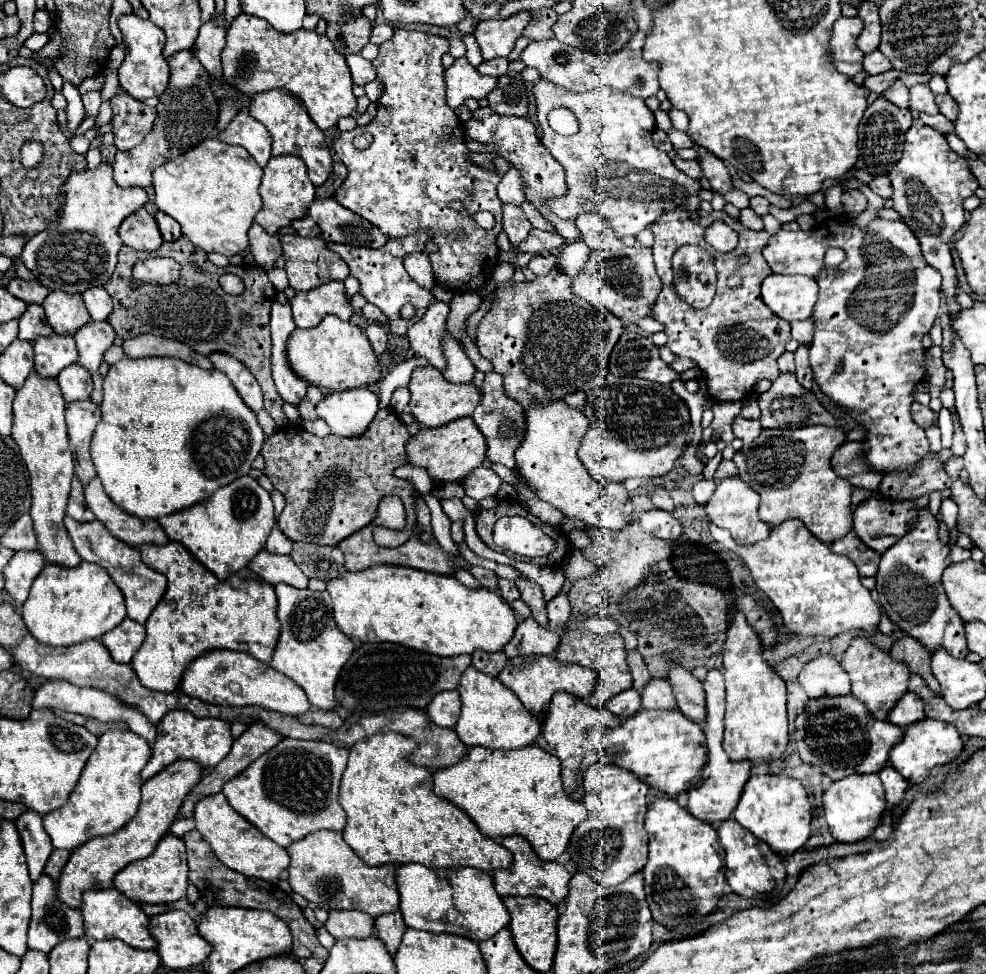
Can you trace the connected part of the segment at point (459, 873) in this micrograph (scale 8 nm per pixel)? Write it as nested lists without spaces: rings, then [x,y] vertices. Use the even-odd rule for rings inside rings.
[[[418,863],[400,865],[396,873],[400,911],[404,923],[412,929],[428,933],[452,933],[472,941],[484,941],[494,937],[500,929],[508,927],[510,915],[502,903],[502,897],[494,889],[492,875],[480,869],[430,869]]]

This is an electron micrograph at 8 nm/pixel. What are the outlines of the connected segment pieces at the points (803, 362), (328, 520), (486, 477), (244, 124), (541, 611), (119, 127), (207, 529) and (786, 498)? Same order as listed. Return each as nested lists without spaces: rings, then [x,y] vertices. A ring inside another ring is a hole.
[[[802,345],[794,355],[796,355],[796,377],[798,377],[798,383],[804,389],[812,389],[814,379],[812,379],[812,369],[810,369],[810,363],[808,363],[808,347]]]
[[[380,409],[368,427],[364,435],[358,437],[316,437],[306,431],[298,429],[278,429],[272,437],[264,441],[264,447],[260,455],[264,457],[264,469],[262,473],[268,475],[272,481],[274,489],[278,489],[286,497],[286,507],[278,517],[278,529],[290,539],[290,541],[304,541],[304,543],[318,543],[318,545],[338,545],[342,539],[348,535],[356,533],[358,529],[366,527],[368,523],[374,521],[376,517],[376,507],[384,495],[398,495],[404,503],[406,509],[406,527],[404,531],[396,533],[396,545],[402,545],[404,541],[410,539],[416,523],[416,513],[414,513],[414,497],[418,495],[414,487],[404,481],[394,477],[394,469],[406,463],[406,443],[410,435],[404,427],[404,423],[396,417],[392,409]]]
[[[476,467],[476,471],[472,471],[470,475],[464,477],[462,485],[468,497],[482,501],[484,497],[494,497],[498,493],[502,479],[490,469],[490,467]]]
[[[238,113],[228,125],[228,129],[218,135],[218,139],[230,145],[244,147],[256,159],[260,167],[264,167],[268,159],[272,157],[270,155],[270,147],[272,147],[270,133],[260,121],[256,121],[248,113]]]
[[[526,577],[518,579],[516,587],[522,593],[522,601],[530,607],[532,619],[536,619],[538,625],[546,627],[548,625],[548,617],[546,617],[546,603],[544,603],[544,597],[542,597],[542,589],[534,581],[530,581]]]
[[[118,93],[110,101],[112,105],[112,133],[118,151],[128,151],[144,141],[152,131],[156,109],[136,101],[126,93]]]
[[[244,475],[218,489],[212,499],[200,501],[180,513],[166,515],[158,519],[158,523],[170,541],[182,543],[208,571],[224,581],[232,573],[244,569],[258,555],[258,551],[264,549],[264,543],[276,525],[276,517],[270,493],[262,489],[256,479]]]
[[[824,425],[786,431],[764,429],[750,451],[738,451],[732,461],[740,471],[740,479],[760,495],[760,519],[770,527],[788,519],[800,519],[806,529],[826,545],[850,533],[852,485],[846,479],[840,479],[830,467],[830,457],[844,439],[846,435],[842,429]]]

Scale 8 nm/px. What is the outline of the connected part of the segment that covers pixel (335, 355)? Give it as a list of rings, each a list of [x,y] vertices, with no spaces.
[[[326,315],[314,329],[296,329],[288,339],[288,365],[300,379],[326,391],[368,387],[380,379],[380,363],[366,335],[350,321]]]

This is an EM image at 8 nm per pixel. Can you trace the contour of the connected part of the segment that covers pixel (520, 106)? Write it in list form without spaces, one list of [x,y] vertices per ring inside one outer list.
[[[502,75],[498,77],[496,89],[492,89],[486,99],[490,109],[500,115],[526,117],[528,95],[532,95],[532,83],[528,85],[520,75]]]

